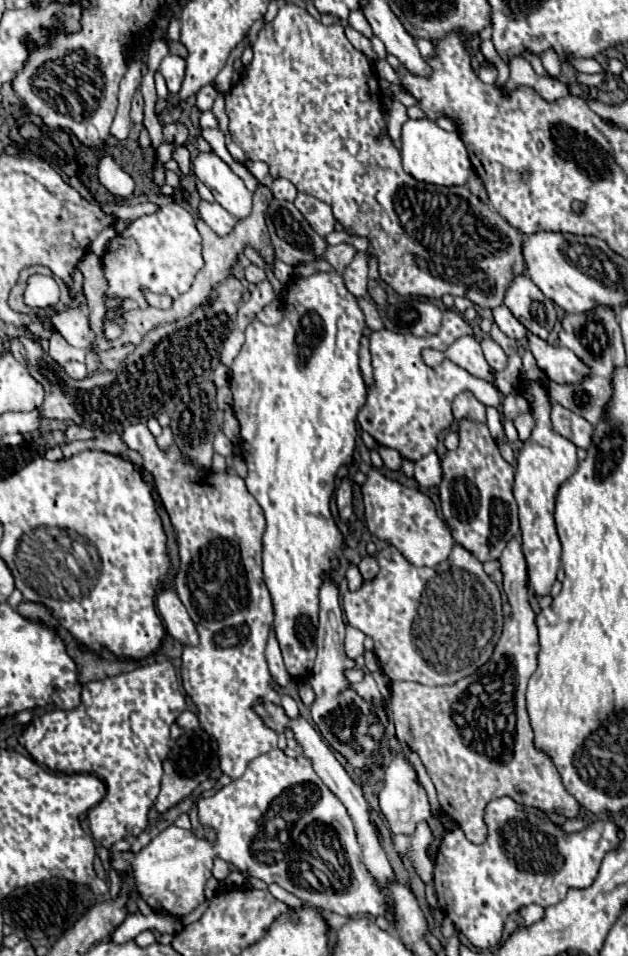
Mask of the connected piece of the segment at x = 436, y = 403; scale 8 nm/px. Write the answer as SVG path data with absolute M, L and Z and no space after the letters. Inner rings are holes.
M451 309L443 313L441 329L429 337L413 337L413 333L393 333L387 329L373 331L369 341L375 387L369 389L367 403L357 415L361 429L367 431L379 445L397 449L409 461L419 461L423 455L435 451L439 433L453 425L451 401L455 395L463 391L473 391L481 403L499 407L499 391L489 381L473 377L451 359L445 359L437 367L425 365L421 357L423 349L445 351L455 339L463 335L473 335L473 331L469 323Z

